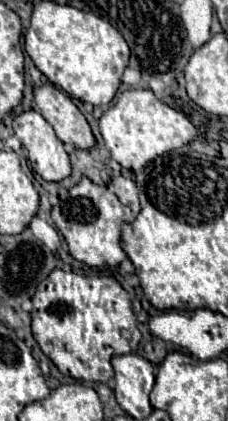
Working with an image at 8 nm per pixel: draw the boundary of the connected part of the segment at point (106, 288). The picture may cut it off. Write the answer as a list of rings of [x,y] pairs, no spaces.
[[[56,269],[36,287],[32,301],[32,333],[42,353],[52,359],[62,375],[74,377],[78,381],[108,383],[114,377],[114,369],[110,365],[112,355],[132,353],[140,341],[140,331],[136,327],[136,315],[132,311],[130,297],[114,277],[88,277]]]

